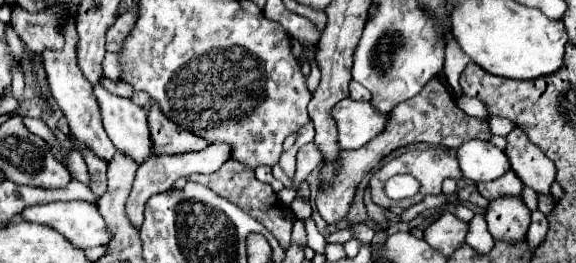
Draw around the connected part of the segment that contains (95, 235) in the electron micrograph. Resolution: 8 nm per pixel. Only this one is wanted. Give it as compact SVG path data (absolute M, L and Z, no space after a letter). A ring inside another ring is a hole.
M55 201L55 203L39 203L35 207L27 207L23 209L21 213L23 221L29 221L29 223L41 223L41 225L49 225L53 227L55 231L61 231L61 235L65 239L69 239L71 245L75 247L97 247L97 245L105 245L109 241L109 231L105 227L105 221L103 217L99 215L97 207L93 203L87 203L87 201Z

